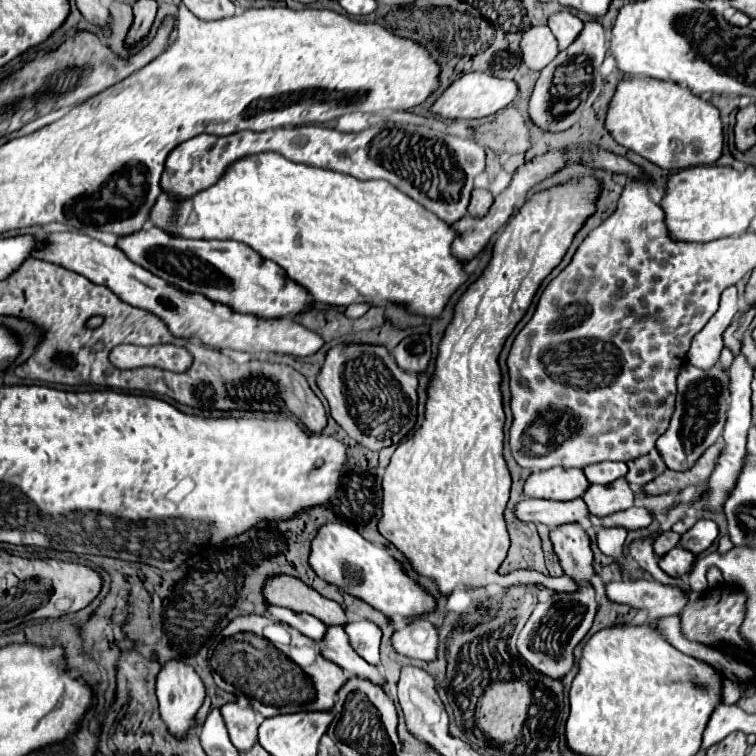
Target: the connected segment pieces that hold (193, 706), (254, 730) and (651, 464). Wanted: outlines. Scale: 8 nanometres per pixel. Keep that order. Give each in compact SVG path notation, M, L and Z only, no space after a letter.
M168 660L168 664L162 664L158 678L156 678L156 696L160 702L160 716L166 722L168 730L174 736L184 736L184 732L192 726L194 714L204 702L204 684L196 670L190 664L184 664L184 660Z
M228 702L222 708L222 716L232 744L238 750L248 750L258 740L258 716L252 708L240 708L236 702Z
M652 450L652 452L640 456L638 460L630 460L628 468L630 468L626 474L628 484L644 486L650 480L654 480L656 476L660 476L666 470L666 464L664 464L662 456L656 450Z

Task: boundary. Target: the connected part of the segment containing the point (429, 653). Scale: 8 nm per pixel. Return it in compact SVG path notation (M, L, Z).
M418 618L406 624L402 630L396 630L390 636L390 644L402 656L416 660L434 660L440 636L428 620Z

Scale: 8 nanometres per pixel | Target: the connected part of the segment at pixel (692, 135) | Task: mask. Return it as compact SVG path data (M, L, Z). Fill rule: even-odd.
M622 78L608 104L604 128L624 148L664 170L716 164L722 154L722 122L718 110L686 86L654 78Z

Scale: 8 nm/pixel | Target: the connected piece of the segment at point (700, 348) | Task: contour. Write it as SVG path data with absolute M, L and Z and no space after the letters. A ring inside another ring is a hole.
M728 286L720 296L720 308L718 312L708 320L708 324L694 336L686 360L698 368L712 368L718 358L720 350L724 348L722 334L732 324L734 316L738 312L738 294L736 286Z

